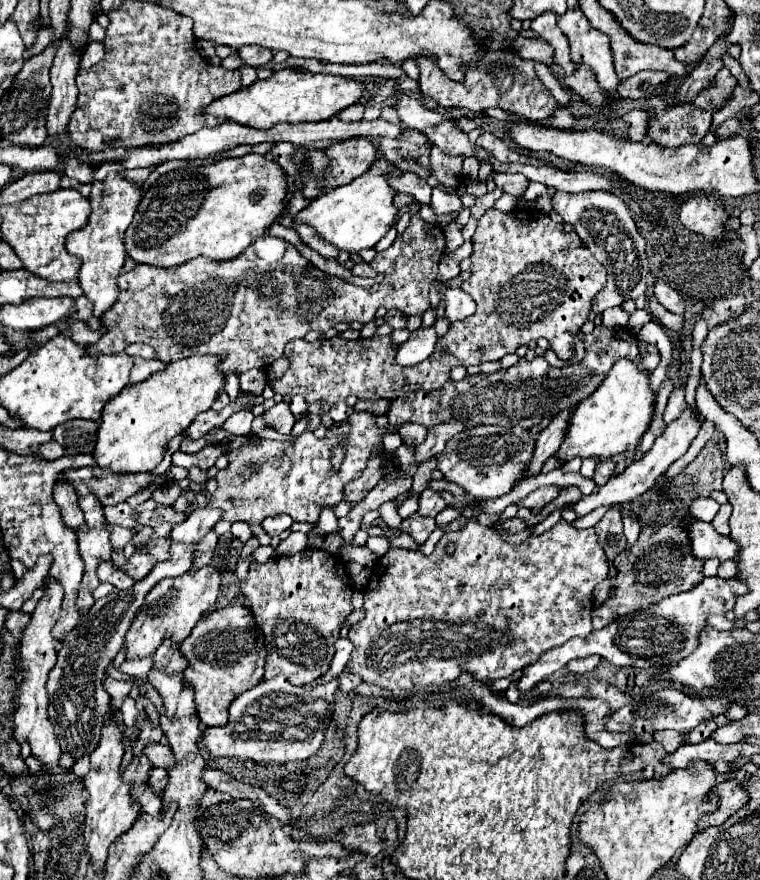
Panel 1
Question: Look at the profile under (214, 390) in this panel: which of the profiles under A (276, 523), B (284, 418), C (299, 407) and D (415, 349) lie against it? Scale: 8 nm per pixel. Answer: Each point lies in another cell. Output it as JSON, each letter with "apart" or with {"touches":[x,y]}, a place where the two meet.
{"A":"apart","B":"apart","C":"apart","D":"apart"}

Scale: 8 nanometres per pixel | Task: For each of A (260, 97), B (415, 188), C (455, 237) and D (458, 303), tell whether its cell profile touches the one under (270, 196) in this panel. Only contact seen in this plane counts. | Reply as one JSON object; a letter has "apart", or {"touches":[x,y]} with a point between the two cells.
{"A":"apart","B":"apart","C":"apart","D":"apart"}

